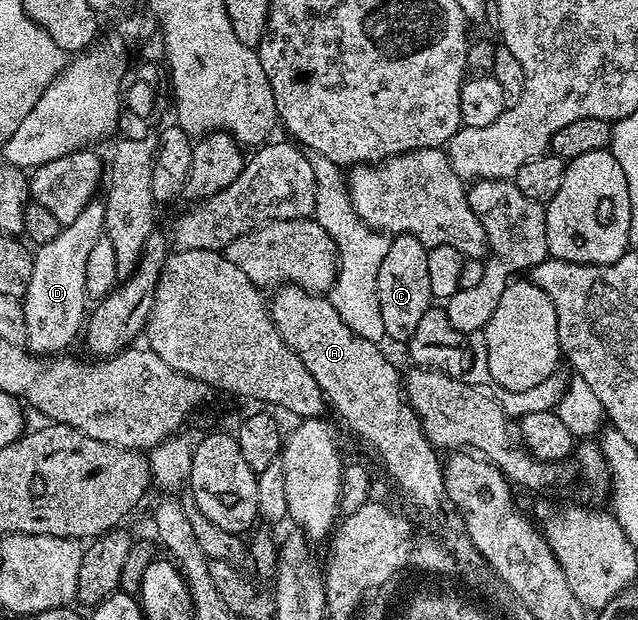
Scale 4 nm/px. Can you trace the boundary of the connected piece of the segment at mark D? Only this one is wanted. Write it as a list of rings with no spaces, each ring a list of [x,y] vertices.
[[[94,198],[79,213],[75,222],[64,225],[61,232],[51,242],[40,245],[33,252],[31,266],[31,282],[27,282],[27,290],[23,297],[23,314],[27,318],[27,338],[24,347],[28,351],[42,357],[50,354],[61,354],[73,339],[78,339],[83,328],[83,321],[87,316],[87,297],[85,295],[85,278],[87,276],[87,254],[91,254],[92,247],[105,231],[105,205],[100,199]]]

